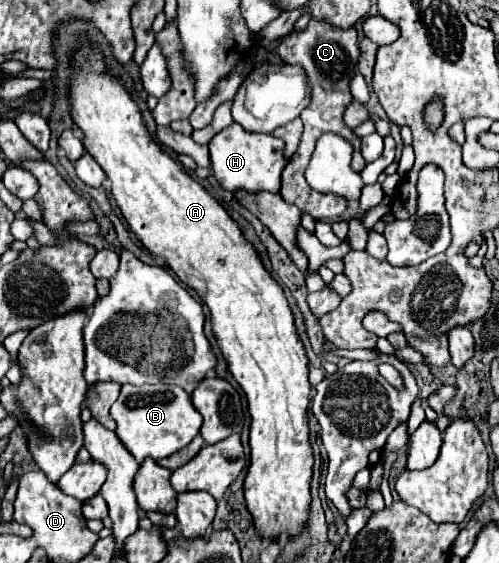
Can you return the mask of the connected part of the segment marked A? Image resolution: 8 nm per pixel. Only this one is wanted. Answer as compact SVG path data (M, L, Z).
M82 45L82 53L76 55L76 61L74 65L78 67L78 75L74 75L72 79L72 93L70 93L70 105L72 105L72 119L76 121L76 125L86 133L86 139L84 139L84 145L88 147L88 153L96 159L96 163L104 169L104 173L110 177L112 181L112 195L122 211L122 215L126 217L132 233L138 237L138 241L146 247L148 253L152 255L158 255L158 257L164 257L164 261L168 263L168 267L178 275L178 279L192 287L200 297L202 301L208 305L210 309L210 315L212 315L212 331L214 331L214 337L216 337L216 343L228 363L228 369L230 373L234 375L234 379L238 381L238 385L244 389L246 393L246 399L248 399L248 411L250 411L250 417L252 417L252 423L250 423L250 467L248 467L248 473L246 473L246 479L244 479L244 499L246 499L246 507L254 519L254 527L256 527L256 533L262 541L278 541L282 535L286 535L288 539L296 539L298 535L302 535L302 531L306 529L308 525L308 517L310 517L310 503L312 503L312 495L310 495L310 479L312 479L312 465L314 465L314 451L310 447L310 427L308 427L308 417L306 417L306 411L308 411L308 403L310 403L310 381L308 381L308 355L306 355L306 349L304 349L304 343L300 341L300 335L296 331L296 325L294 325L294 313L286 301L286 295L284 295L284 289L278 281L272 279L272 275L266 271L266 267L262 265L262 259L256 251L256 247L246 241L246 237L242 235L238 223L224 211L224 207L214 199L210 197L204 187L194 181L190 175L186 175L182 171L182 165L174 159L170 159L168 153L164 153L160 149L158 143L152 141L152 137L148 135L146 127L144 127L144 121L140 117L140 109L138 105L130 99L130 95L124 91L122 87L122 81L120 79L114 79L112 75L106 73L104 69L104 61L102 61L102 55L98 49L94 47L88 47L88 45Z

